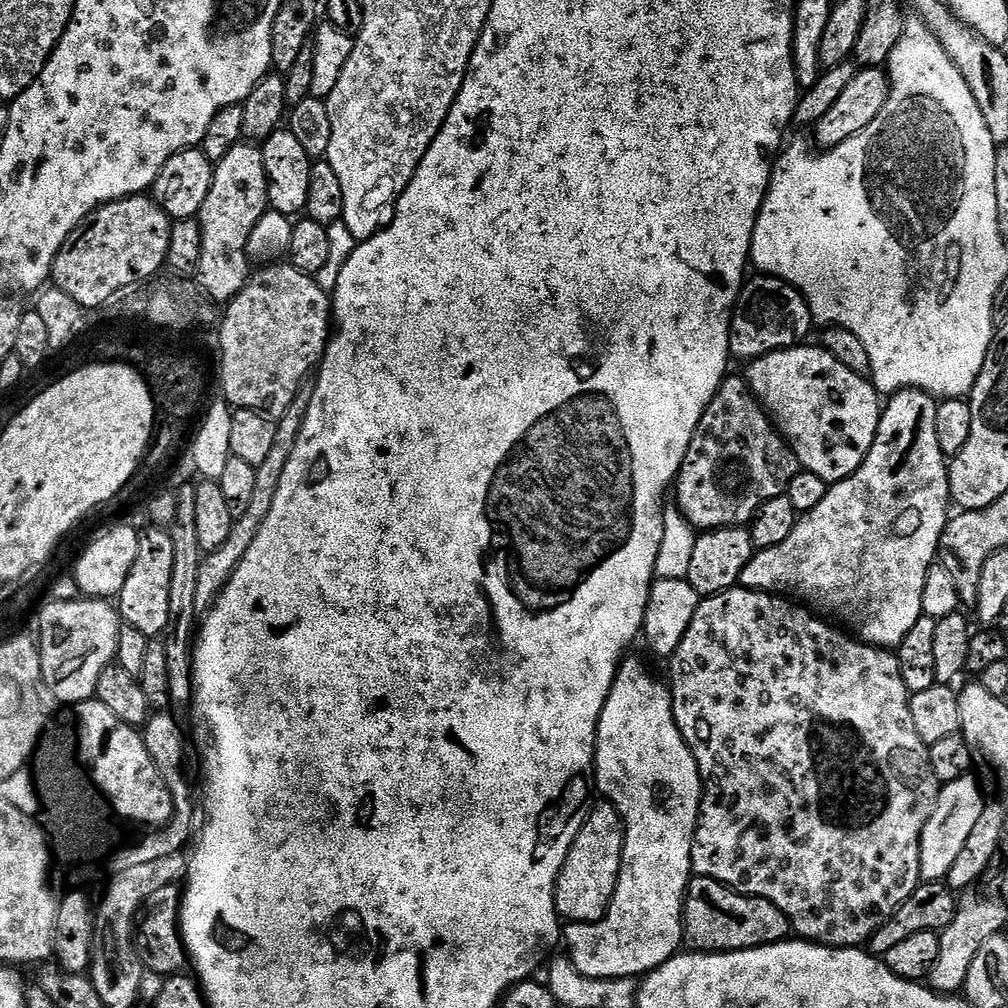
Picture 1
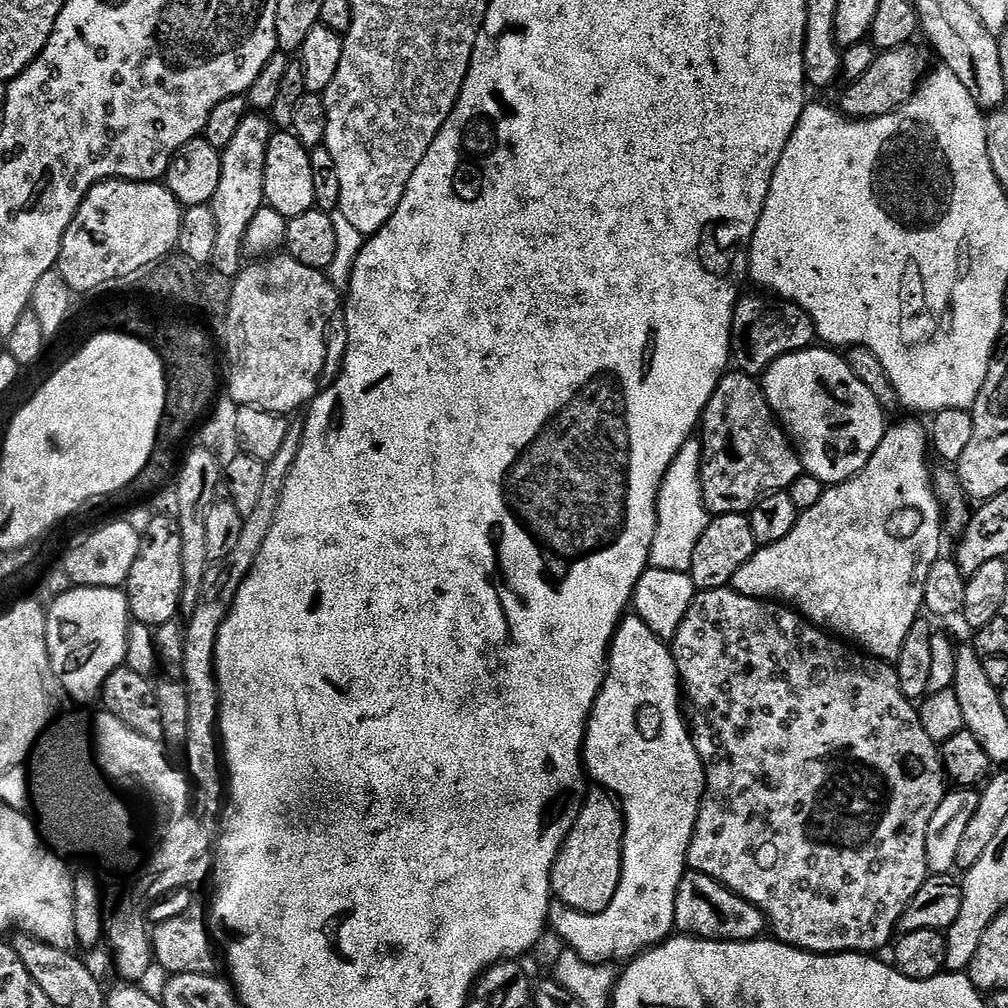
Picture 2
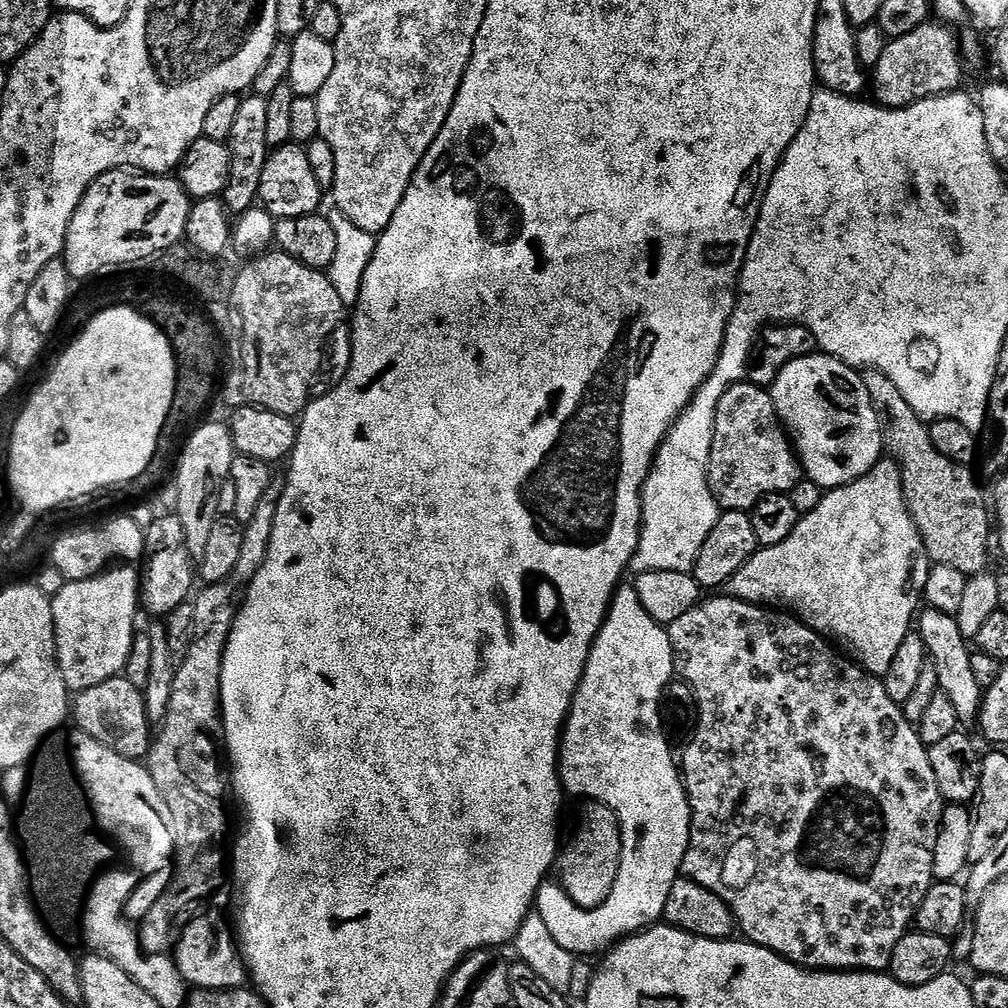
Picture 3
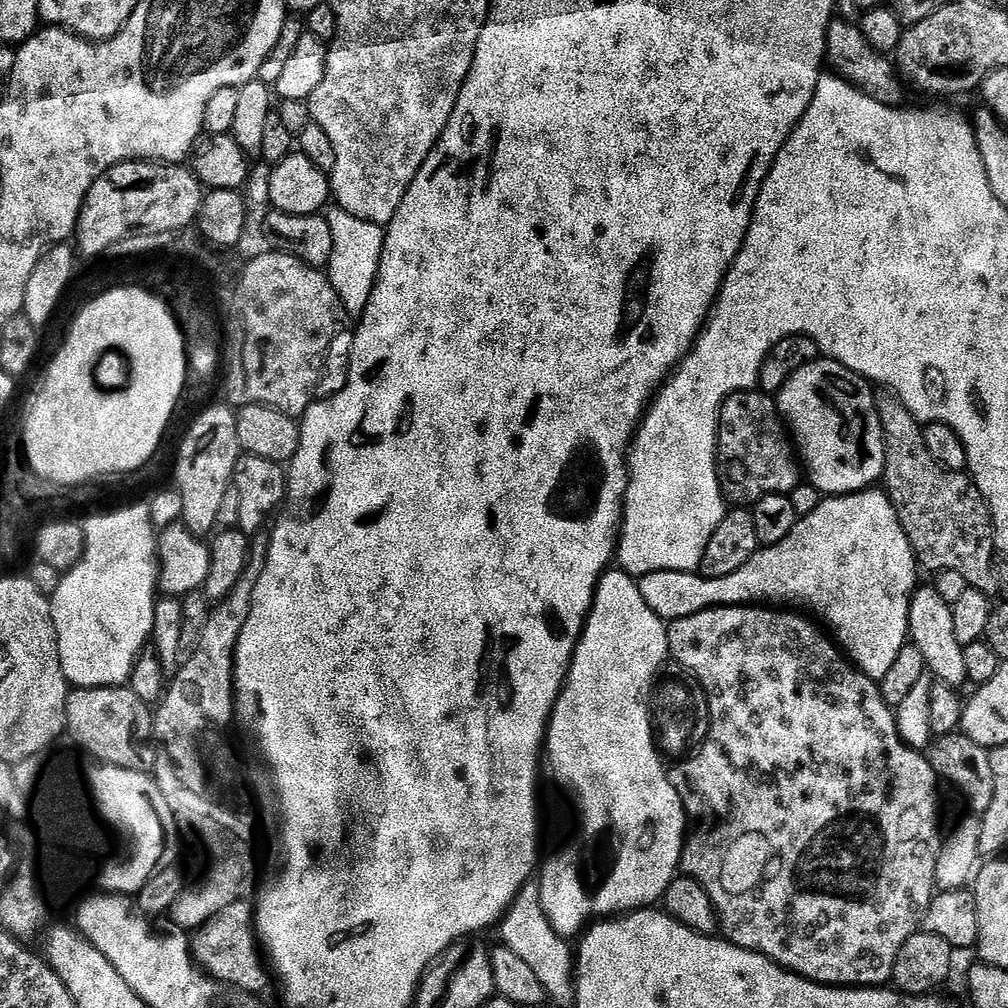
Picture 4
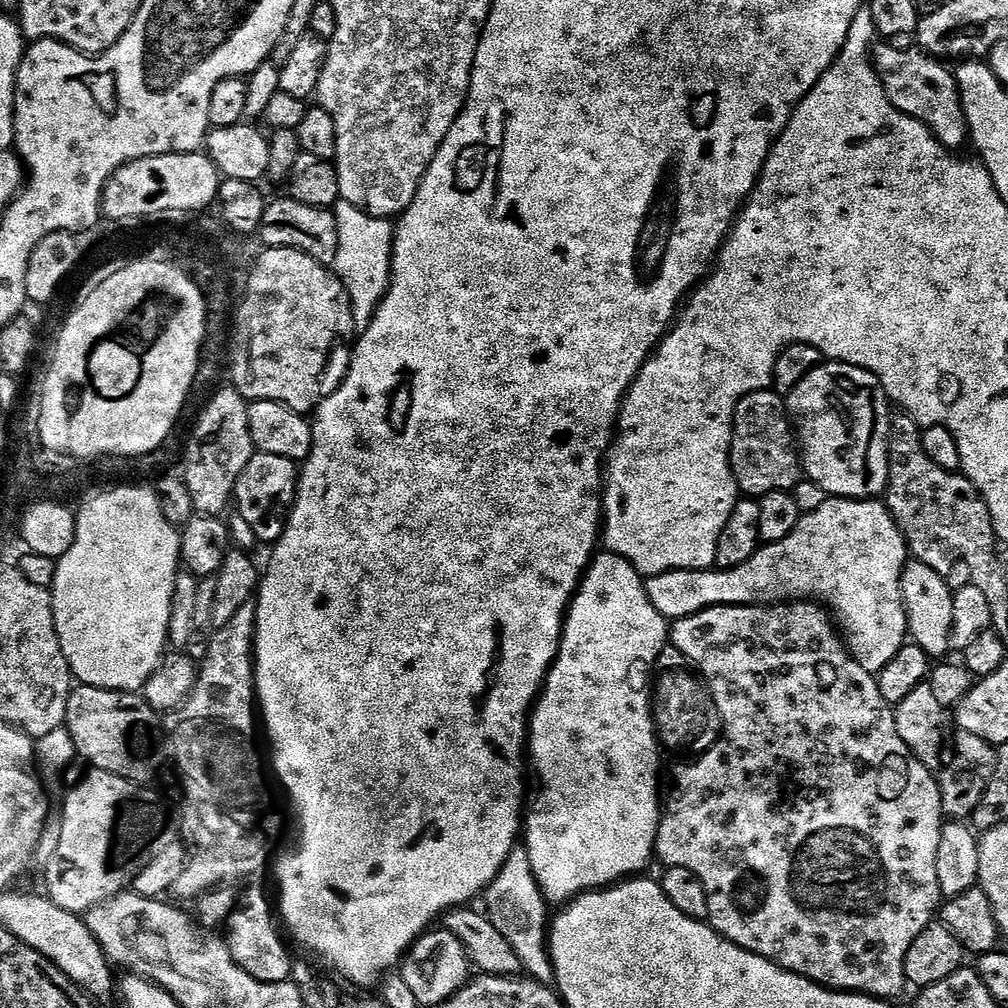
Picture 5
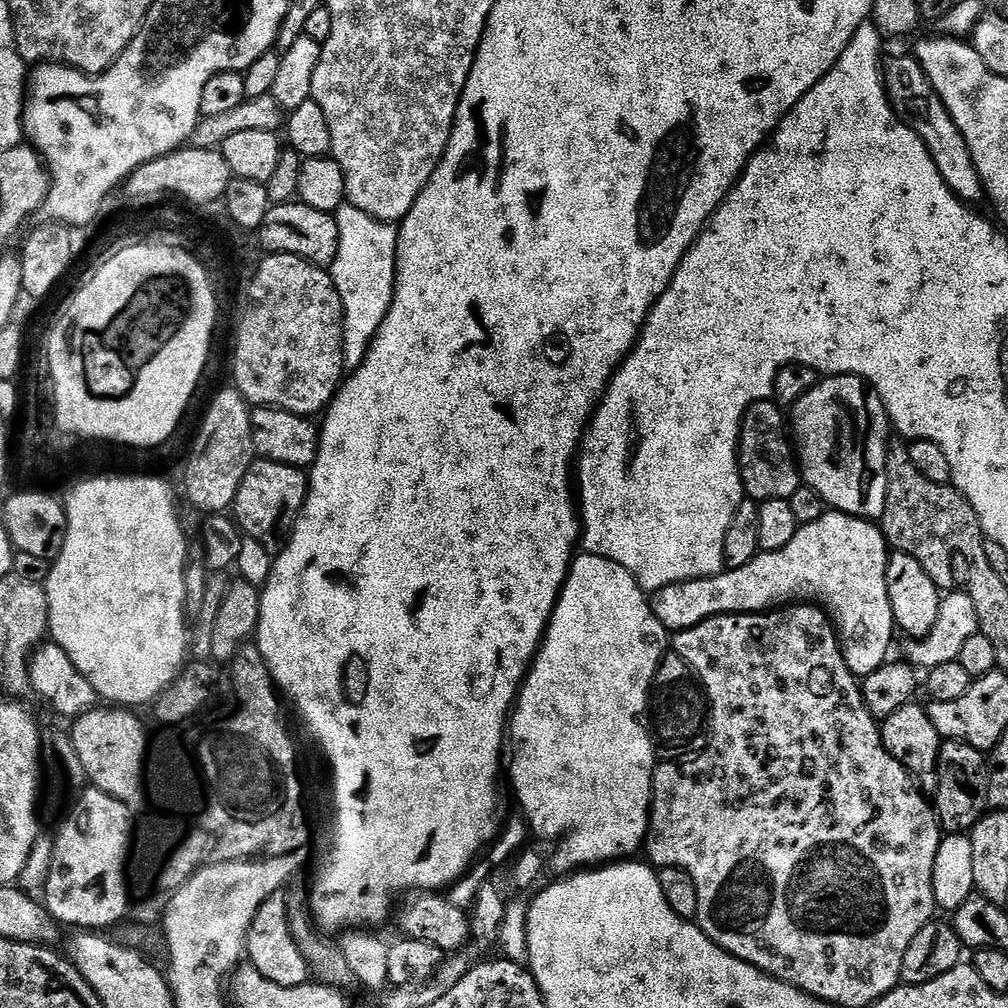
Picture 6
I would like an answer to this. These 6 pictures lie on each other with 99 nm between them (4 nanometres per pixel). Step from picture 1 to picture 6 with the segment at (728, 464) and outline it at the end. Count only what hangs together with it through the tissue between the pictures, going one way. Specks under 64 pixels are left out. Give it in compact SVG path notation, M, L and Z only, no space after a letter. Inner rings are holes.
M769 398L754 402L744 412L744 421L740 423L740 477L744 483L744 494L749 500L763 502L766 500L789 500L802 486L802 473L798 463L798 452L790 439L790 424L786 419L785 409Z

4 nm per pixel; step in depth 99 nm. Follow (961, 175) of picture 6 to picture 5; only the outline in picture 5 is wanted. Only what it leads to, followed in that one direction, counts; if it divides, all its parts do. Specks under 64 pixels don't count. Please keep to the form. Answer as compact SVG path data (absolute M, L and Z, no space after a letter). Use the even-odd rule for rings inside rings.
M917 54L899 64L888 60L878 68L878 84L883 99L888 99L892 108L897 108L904 116L925 124L936 135L936 140L944 148L960 148L969 139L968 124L960 109L960 93L953 73L942 68L941 63L932 61L927 55Z

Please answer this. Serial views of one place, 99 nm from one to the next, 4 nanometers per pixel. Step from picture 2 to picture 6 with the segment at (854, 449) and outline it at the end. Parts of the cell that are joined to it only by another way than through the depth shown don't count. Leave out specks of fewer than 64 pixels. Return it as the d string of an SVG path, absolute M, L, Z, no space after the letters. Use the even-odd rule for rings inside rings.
M828 376L810 389L790 409L790 432L798 449L802 480L822 494L825 505L848 516L879 521L886 506L886 462L890 451L890 417L882 398L859 376Z

